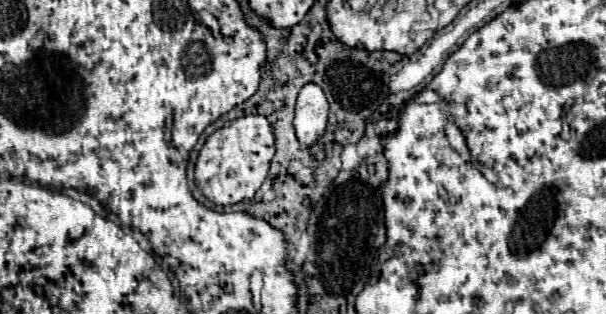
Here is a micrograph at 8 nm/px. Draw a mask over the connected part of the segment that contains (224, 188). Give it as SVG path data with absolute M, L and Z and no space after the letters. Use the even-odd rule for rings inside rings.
M248 114L231 121L225 131L213 133L203 145L203 159L199 155L195 165L195 177L203 191L203 195L217 205L231 205L255 195L261 183L267 179L269 163L275 155L275 139L273 127L265 115ZM205 147L219 149L213 153L205 153Z

